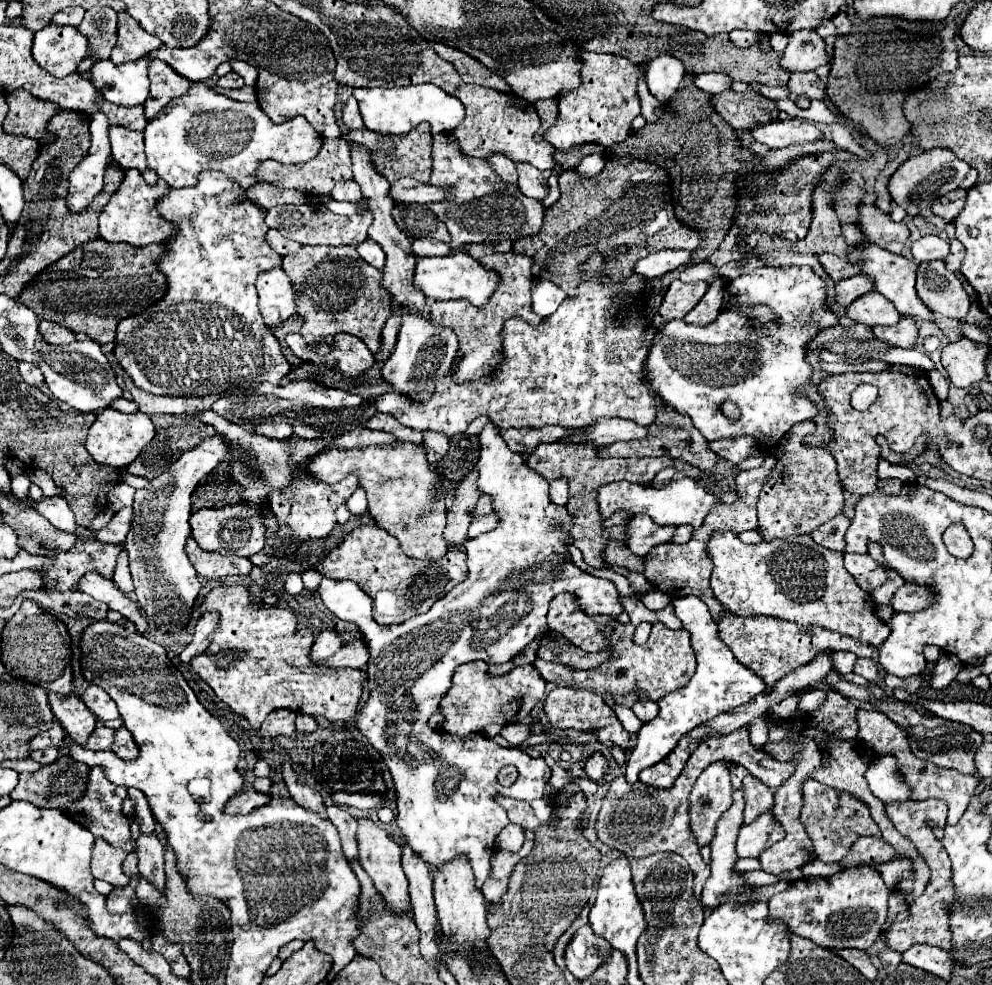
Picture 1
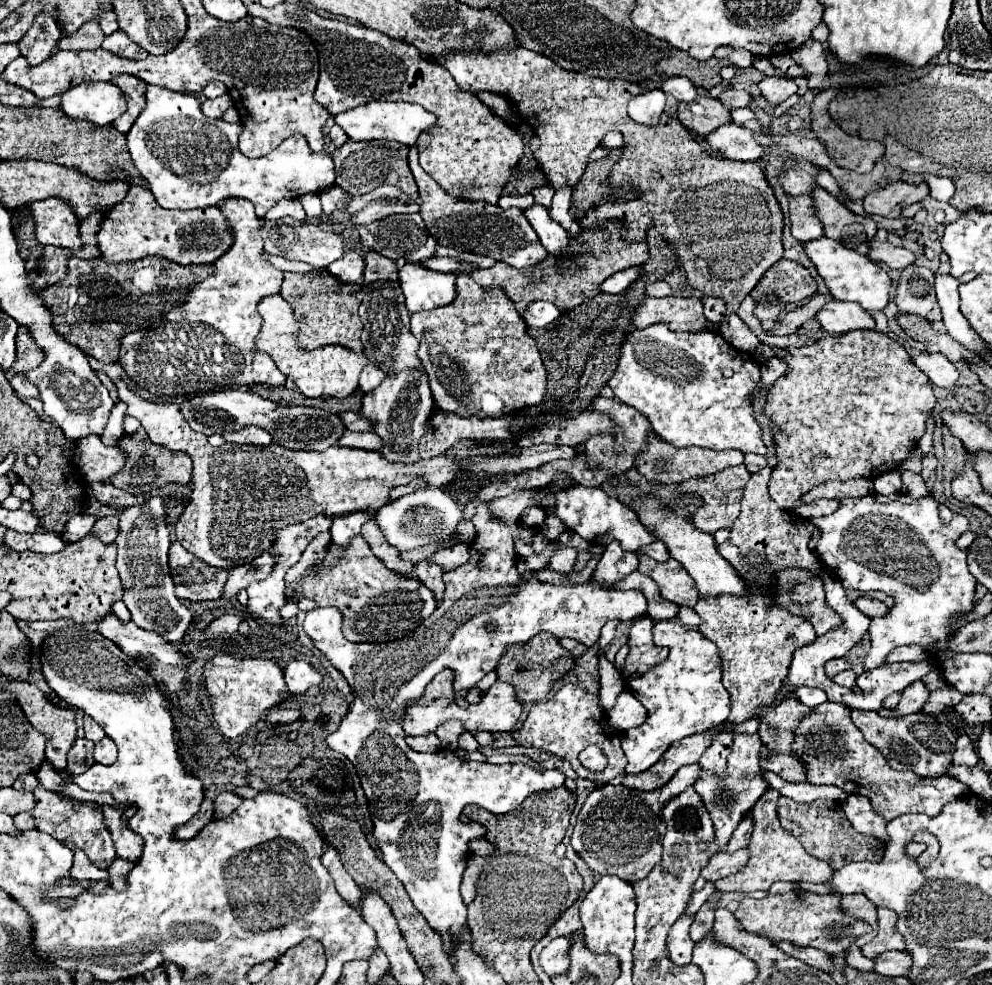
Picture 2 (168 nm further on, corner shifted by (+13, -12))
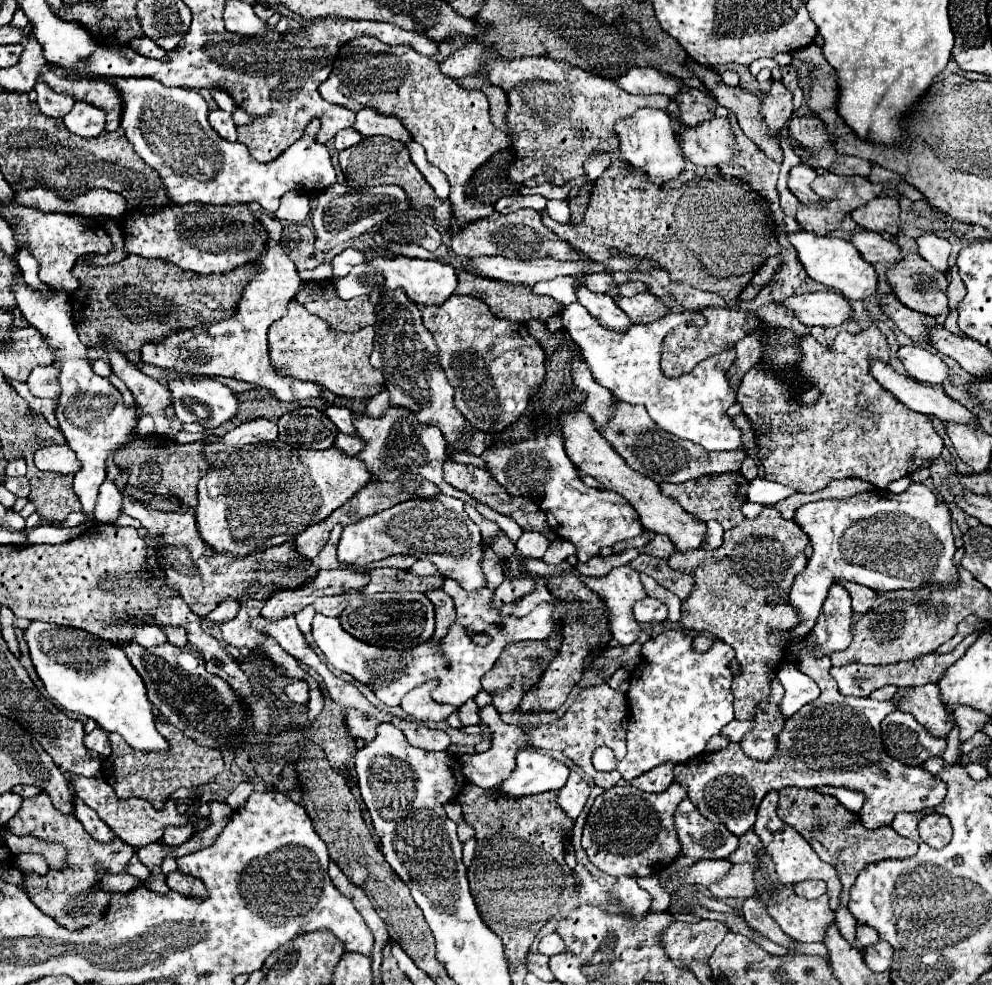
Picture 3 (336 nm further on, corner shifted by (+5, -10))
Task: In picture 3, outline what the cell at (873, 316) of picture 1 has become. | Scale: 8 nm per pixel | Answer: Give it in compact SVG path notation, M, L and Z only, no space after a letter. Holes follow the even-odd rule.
M834 291L794 295L780 305L786 307L788 313L794 313L804 325L840 327L854 317L850 301Z

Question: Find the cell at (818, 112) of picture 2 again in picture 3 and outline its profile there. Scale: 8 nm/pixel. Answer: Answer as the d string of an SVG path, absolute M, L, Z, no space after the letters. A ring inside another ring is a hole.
M794 117L788 125L790 139L798 145L806 147L812 155L814 169L828 169L838 175L860 175L866 177L872 169L870 161L862 161L858 157L842 157L842 153L834 153L834 145L830 145L830 135L826 133L826 125L818 121L818 117Z

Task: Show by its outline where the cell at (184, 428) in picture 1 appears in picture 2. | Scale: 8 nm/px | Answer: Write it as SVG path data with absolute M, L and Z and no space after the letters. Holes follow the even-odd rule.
M138 429L132 435L124 435L120 439L120 449L126 453L126 463L122 467L122 471L118 475L114 475L114 479L110 479L110 483L118 489L130 491L134 495L144 495L144 493L152 493L158 491L160 487L164 487L166 483L178 483L178 485L186 485L190 481L192 475L192 463L190 457L182 451L170 451L162 445L154 445L144 429Z

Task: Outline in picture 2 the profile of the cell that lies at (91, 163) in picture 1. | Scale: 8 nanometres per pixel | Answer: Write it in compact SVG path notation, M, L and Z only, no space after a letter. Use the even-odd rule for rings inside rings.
M58 199L34 201L28 205L34 217L34 233L40 245L54 245L66 249L82 249L80 221Z

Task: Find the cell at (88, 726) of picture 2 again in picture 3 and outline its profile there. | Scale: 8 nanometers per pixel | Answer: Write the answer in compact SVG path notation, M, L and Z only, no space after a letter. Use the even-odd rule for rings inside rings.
M96 727L92 733L86 735L84 745L86 745L88 749L92 749L92 751L104 755L104 757L108 757L110 751L112 751L112 749L110 749L110 739L108 739L108 735L110 735L110 733L106 733L104 729Z

